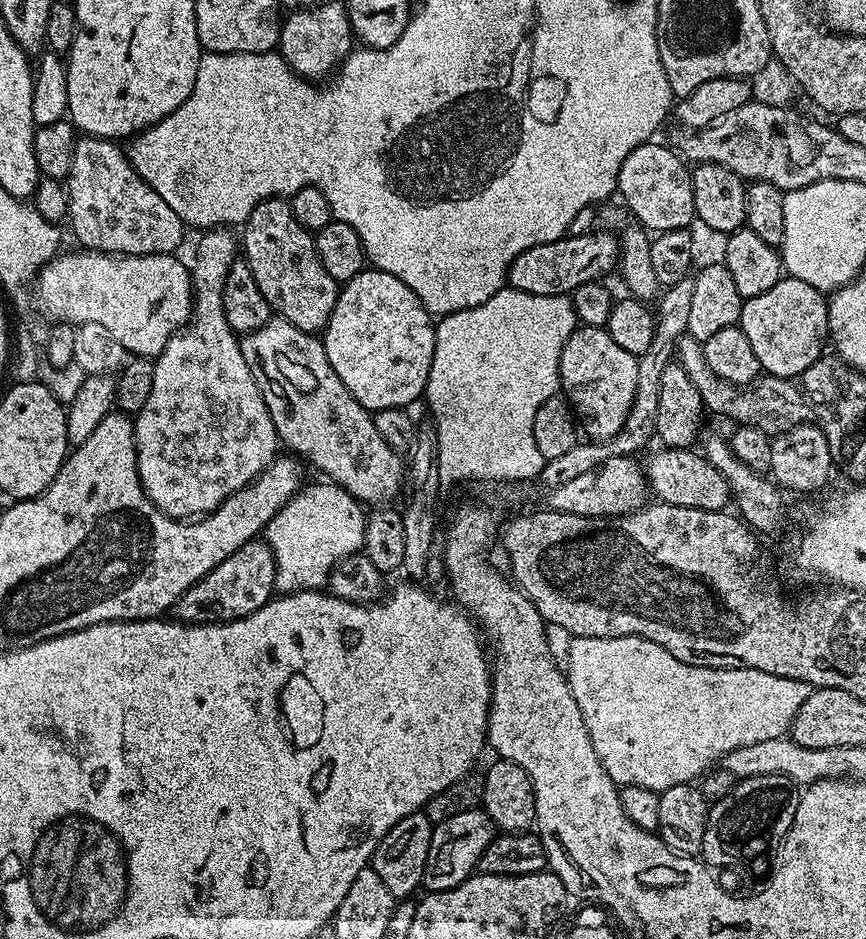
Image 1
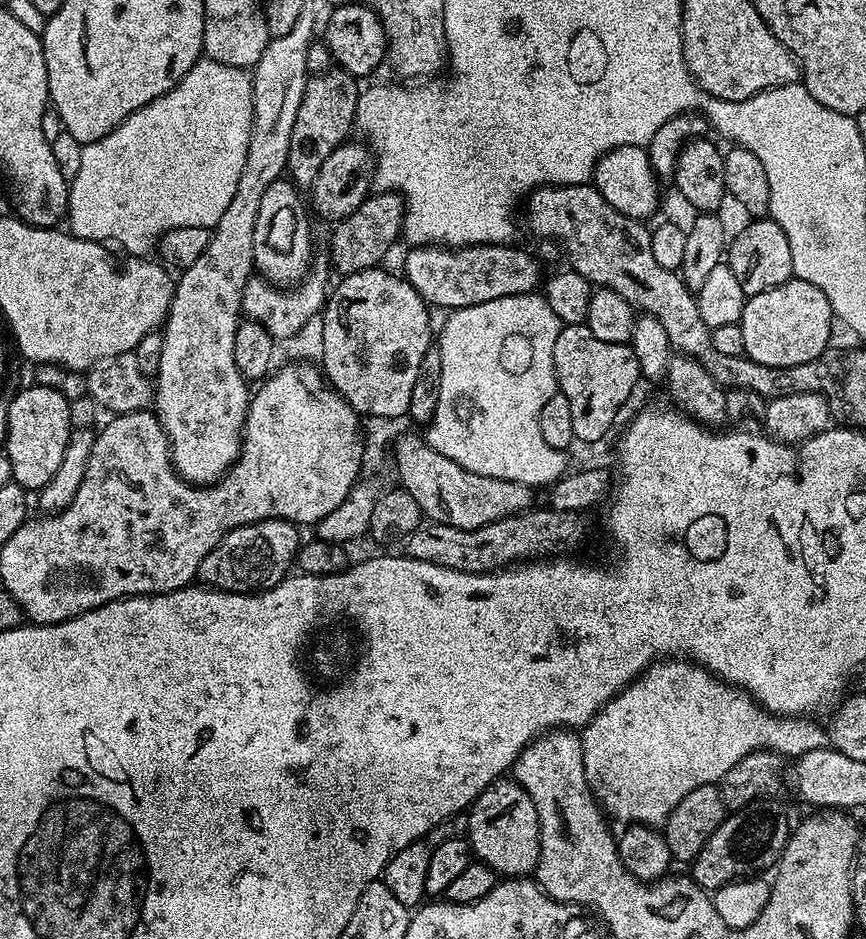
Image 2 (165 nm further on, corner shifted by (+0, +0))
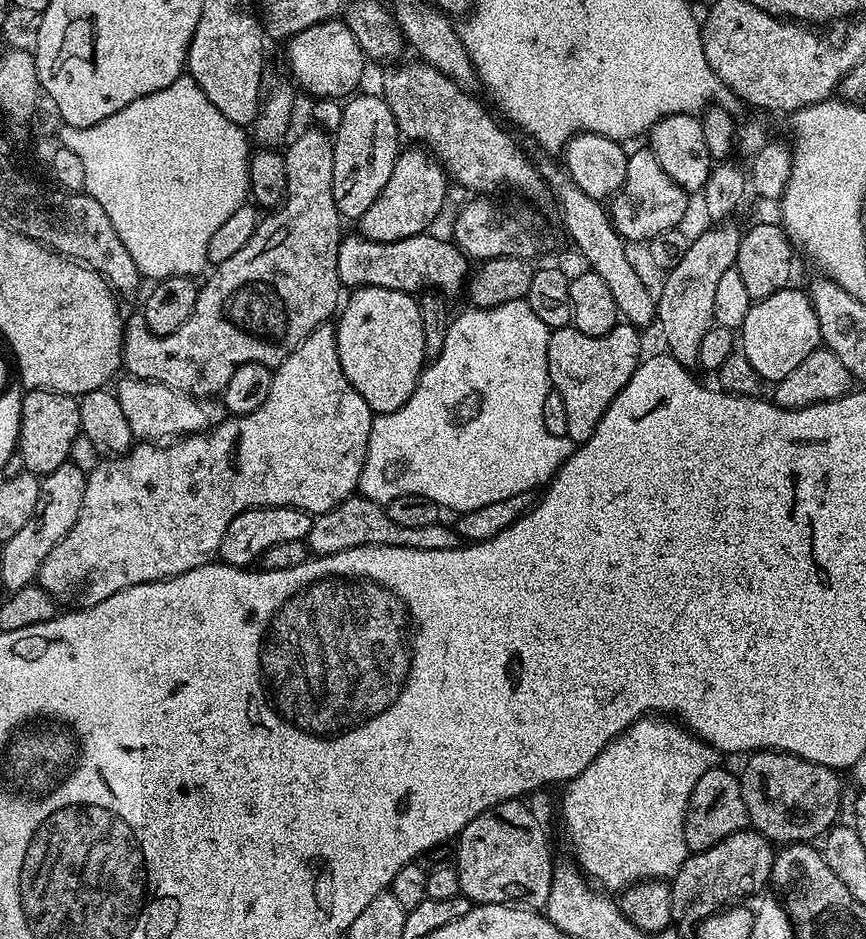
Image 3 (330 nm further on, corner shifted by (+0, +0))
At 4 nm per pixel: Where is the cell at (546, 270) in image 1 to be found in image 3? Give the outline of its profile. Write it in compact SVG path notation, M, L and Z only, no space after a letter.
M359 234L345 235L338 246L338 278L341 285L348 290L378 286L409 294L421 290L449 294L460 287L463 289L470 280L469 257L451 239L439 240L432 235L411 236L398 242L374 242Z

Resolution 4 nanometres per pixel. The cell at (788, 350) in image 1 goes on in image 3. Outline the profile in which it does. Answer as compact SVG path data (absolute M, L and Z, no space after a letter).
M789 286L778 290L778 294L770 294L770 298L762 298L755 301L752 308L746 314L746 322L738 330L738 344L746 358L750 358L750 366L758 370L761 381L775 382L786 378L790 370L795 370L805 358L810 358L814 349L821 347L820 327L818 326L818 314L814 314L814 306L807 291Z

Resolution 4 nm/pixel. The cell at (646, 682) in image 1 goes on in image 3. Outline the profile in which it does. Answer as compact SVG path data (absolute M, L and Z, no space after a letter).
M649 714L640 720L635 720L622 735L615 736L604 747L602 754L598 754L598 758L594 758L594 762L590 762L590 766L586 766L586 770L582 770L582 774L578 774L578 778L568 781L563 789L564 797L560 800L560 812L564 815L564 828L568 831L568 840L572 843L573 854L576 855L575 863L585 877L589 881L595 882L601 889L616 894L640 880L664 880L675 876L676 871L682 866L682 862L686 862L686 858L690 854L686 846L686 830L684 829L690 794L694 794L694 786L698 786L698 778L702 778L702 774L706 774L706 770L717 767L718 760L716 759L718 759L718 753L712 745L704 743L699 736L689 732L675 719L661 718L656 714Z

